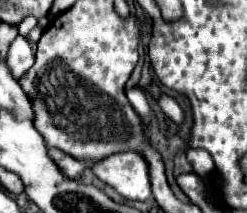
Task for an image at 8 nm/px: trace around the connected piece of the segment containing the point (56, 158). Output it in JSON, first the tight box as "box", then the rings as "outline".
{"box":[48,149,86,177],"outline":[[[48,149],[48,155],[50,155],[50,159],[60,167],[60,171],[62,173],[66,173],[68,177],[78,177],[84,169],[86,169],[86,165],[82,163],[82,161],[76,161],[76,159],[72,159],[70,155],[66,155],[66,153],[62,153],[60,149]]]}

